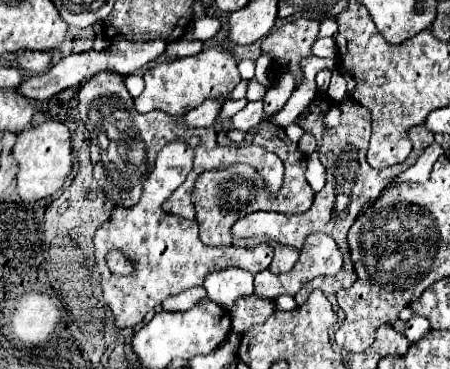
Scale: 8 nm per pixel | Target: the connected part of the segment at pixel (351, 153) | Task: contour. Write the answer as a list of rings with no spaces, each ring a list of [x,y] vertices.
[[[346,97],[340,103],[340,109],[342,109],[340,125],[334,127],[334,129],[326,129],[324,135],[322,135],[322,143],[318,147],[320,163],[326,167],[326,185],[324,185],[324,189],[320,193],[316,193],[312,207],[308,211],[304,211],[304,213],[292,213],[292,215],[272,213],[272,211],[254,211],[254,213],[246,213],[244,217],[240,217],[240,219],[236,219],[232,223],[232,235],[234,237],[244,237],[244,239],[248,239],[248,237],[268,237],[268,239],[272,239],[276,243],[290,245],[294,249],[302,249],[304,239],[310,233],[326,233],[326,235],[334,237],[334,241],[338,243],[340,251],[344,253],[344,267],[342,267],[342,271],[338,275],[334,275],[334,277],[316,277],[316,279],[308,281],[294,295],[294,299],[296,299],[296,305],[300,307],[314,289],[322,289],[326,293],[332,308],[336,311],[338,319],[344,317],[344,312],[338,307],[336,291],[346,289],[346,287],[350,287],[356,281],[356,273],[354,273],[354,267],[350,263],[350,251],[348,251],[348,243],[346,243],[348,229],[356,221],[356,217],[358,217],[360,209],[366,205],[366,201],[372,199],[372,197],[378,197],[380,191],[396,175],[400,175],[410,165],[414,165],[418,161],[418,157],[424,153],[424,149],[434,143],[434,135],[430,131],[426,131],[426,127],[422,127],[422,125],[412,127],[412,129],[408,129],[410,131],[408,133],[410,141],[414,145],[410,157],[404,163],[400,163],[400,165],[394,165],[394,167],[388,167],[388,169],[374,169],[366,161],[366,151],[368,151],[368,141],[370,141],[370,131],[372,131],[370,111],[366,107],[362,107],[360,103],[352,101],[350,97]]]

